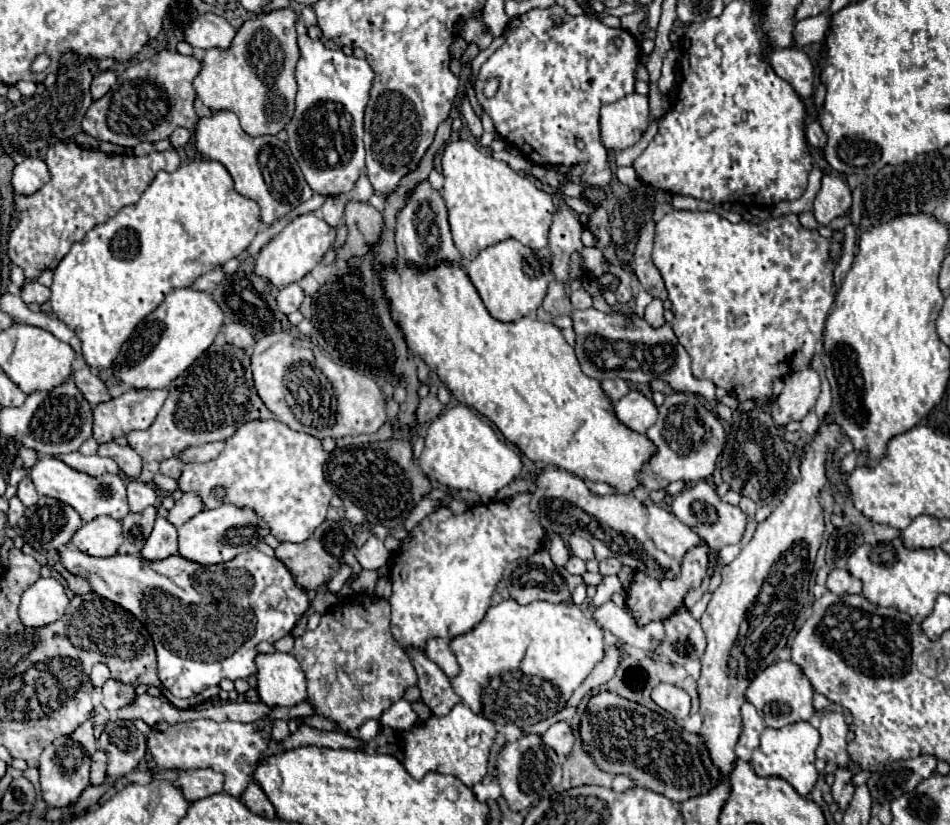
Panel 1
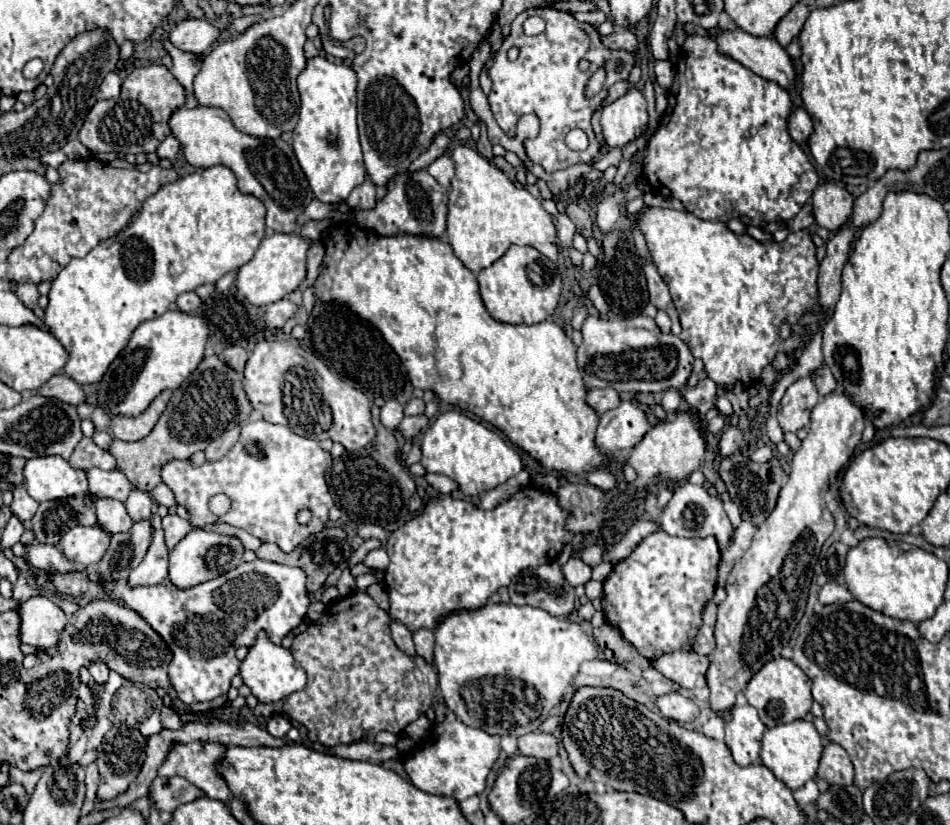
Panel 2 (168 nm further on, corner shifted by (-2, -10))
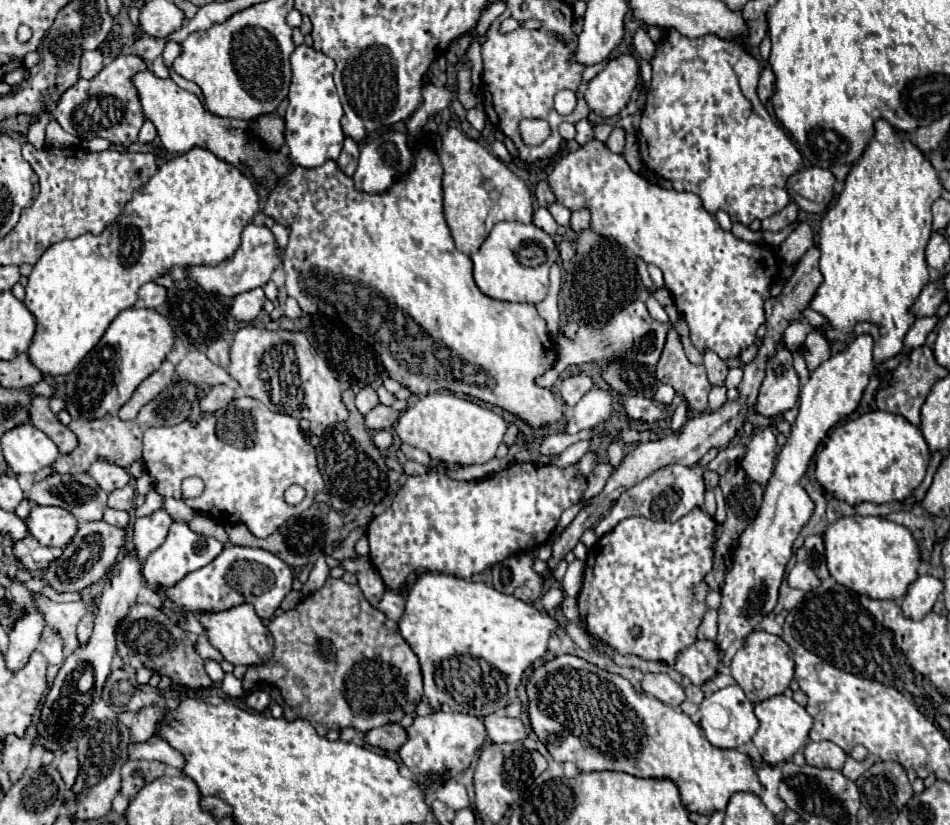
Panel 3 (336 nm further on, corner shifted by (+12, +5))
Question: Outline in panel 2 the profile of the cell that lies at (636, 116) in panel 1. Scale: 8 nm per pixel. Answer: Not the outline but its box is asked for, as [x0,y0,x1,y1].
[601,90,647,148]

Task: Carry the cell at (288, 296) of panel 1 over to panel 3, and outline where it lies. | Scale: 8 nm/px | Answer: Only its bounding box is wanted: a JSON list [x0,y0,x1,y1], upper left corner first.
[231,287,265,323]

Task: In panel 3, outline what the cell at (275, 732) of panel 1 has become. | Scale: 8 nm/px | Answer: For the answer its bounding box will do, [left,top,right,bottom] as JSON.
[245,691,269,711]

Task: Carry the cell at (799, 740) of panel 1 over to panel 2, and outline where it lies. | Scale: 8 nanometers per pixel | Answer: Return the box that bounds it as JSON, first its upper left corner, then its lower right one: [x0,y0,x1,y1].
[759,720,823,790]

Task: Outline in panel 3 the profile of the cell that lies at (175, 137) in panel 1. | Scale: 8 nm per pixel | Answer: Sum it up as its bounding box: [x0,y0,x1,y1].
[139,121,157,143]

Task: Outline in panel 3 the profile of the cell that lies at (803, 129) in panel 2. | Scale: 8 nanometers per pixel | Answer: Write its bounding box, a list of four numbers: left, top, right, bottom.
[757,67,773,103]

